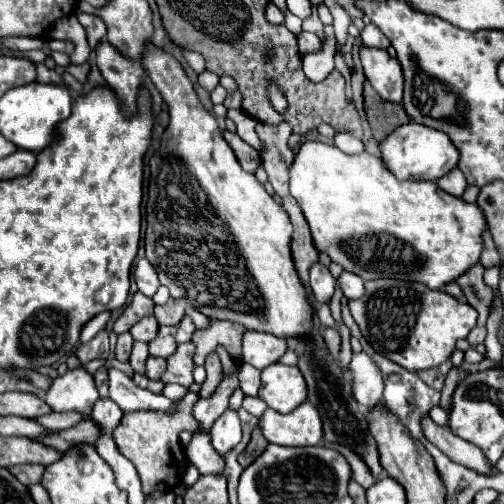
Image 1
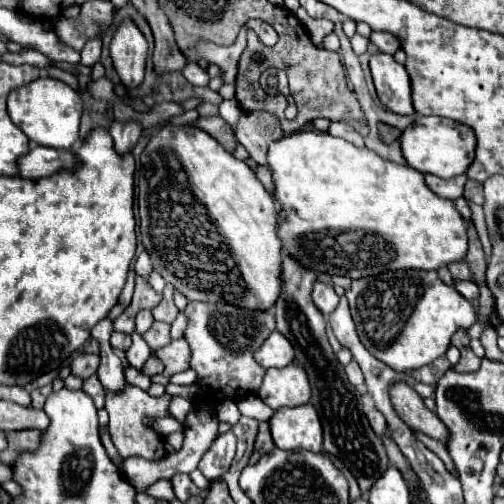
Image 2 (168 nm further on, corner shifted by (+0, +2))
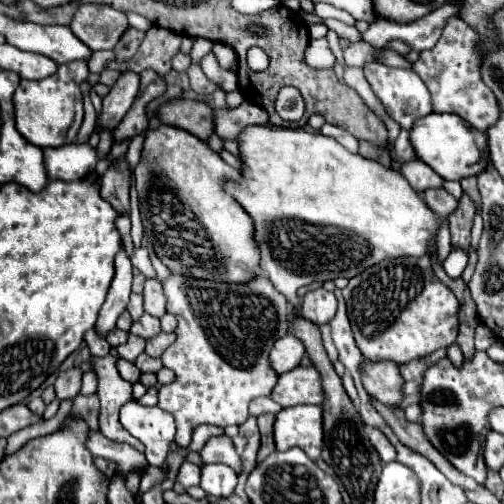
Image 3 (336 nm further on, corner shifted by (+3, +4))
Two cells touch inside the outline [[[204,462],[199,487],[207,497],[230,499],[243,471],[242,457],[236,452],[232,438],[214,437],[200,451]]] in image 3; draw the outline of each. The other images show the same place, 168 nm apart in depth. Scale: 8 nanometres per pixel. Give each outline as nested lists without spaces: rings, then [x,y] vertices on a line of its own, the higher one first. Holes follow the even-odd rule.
[[[224,436],[209,438],[200,451],[200,456],[204,464],[221,463],[231,467],[237,475],[241,475],[243,471],[242,457],[236,452],[232,438]]]
[[[207,463],[202,467],[199,487],[203,488],[207,497],[230,499],[238,484],[238,475],[221,463]]]

